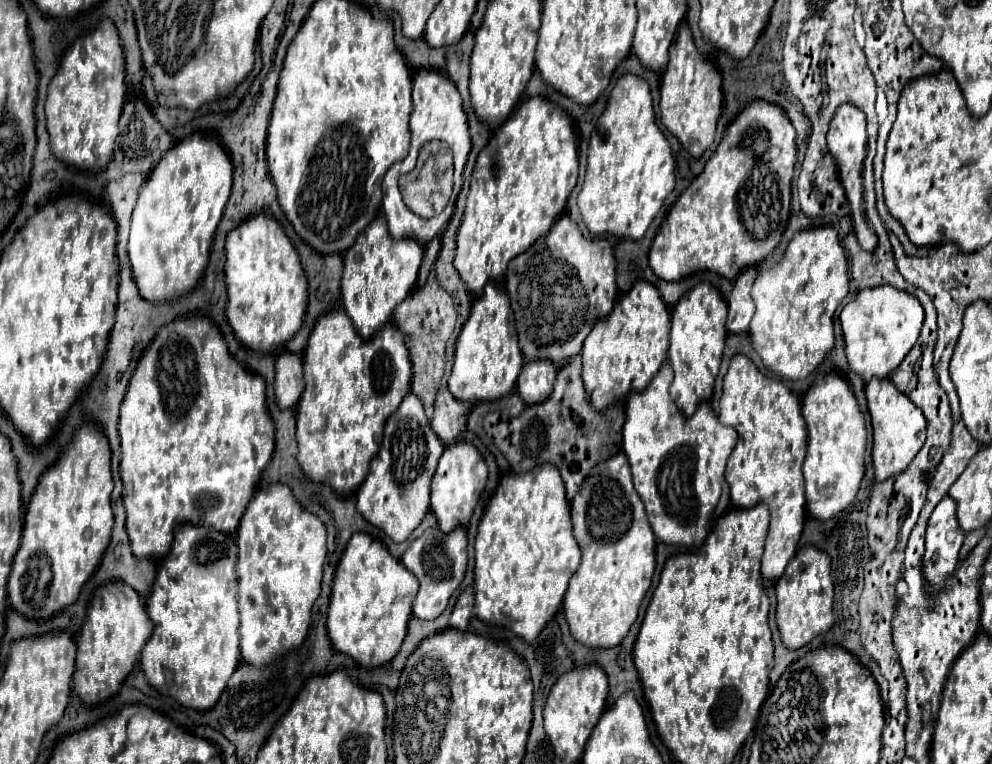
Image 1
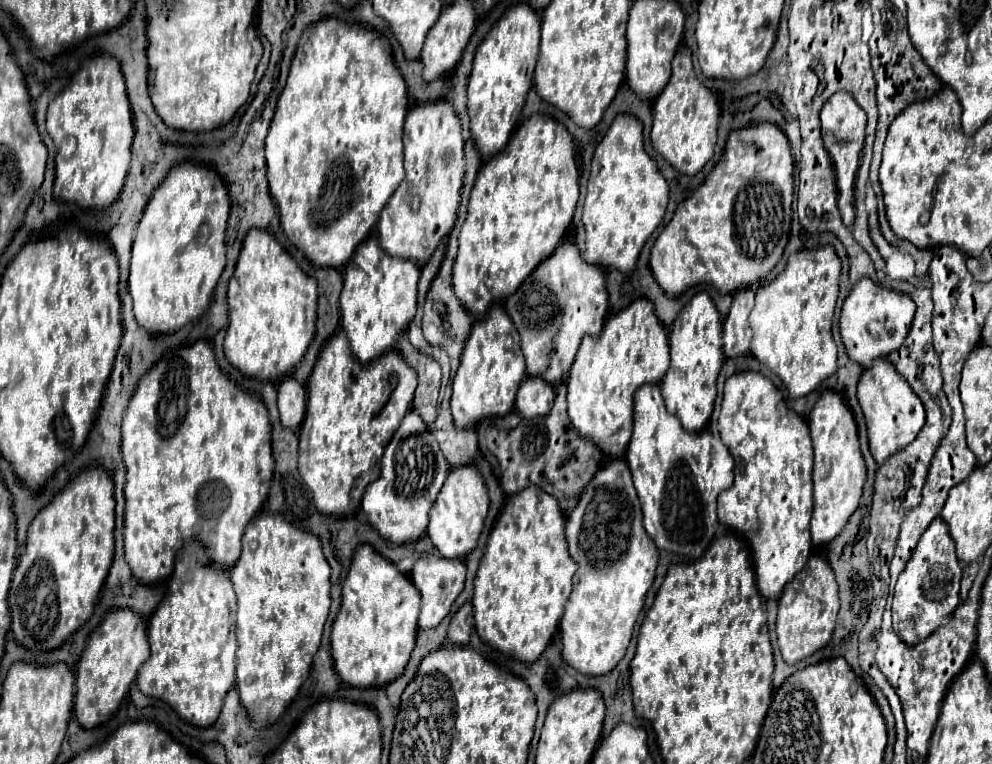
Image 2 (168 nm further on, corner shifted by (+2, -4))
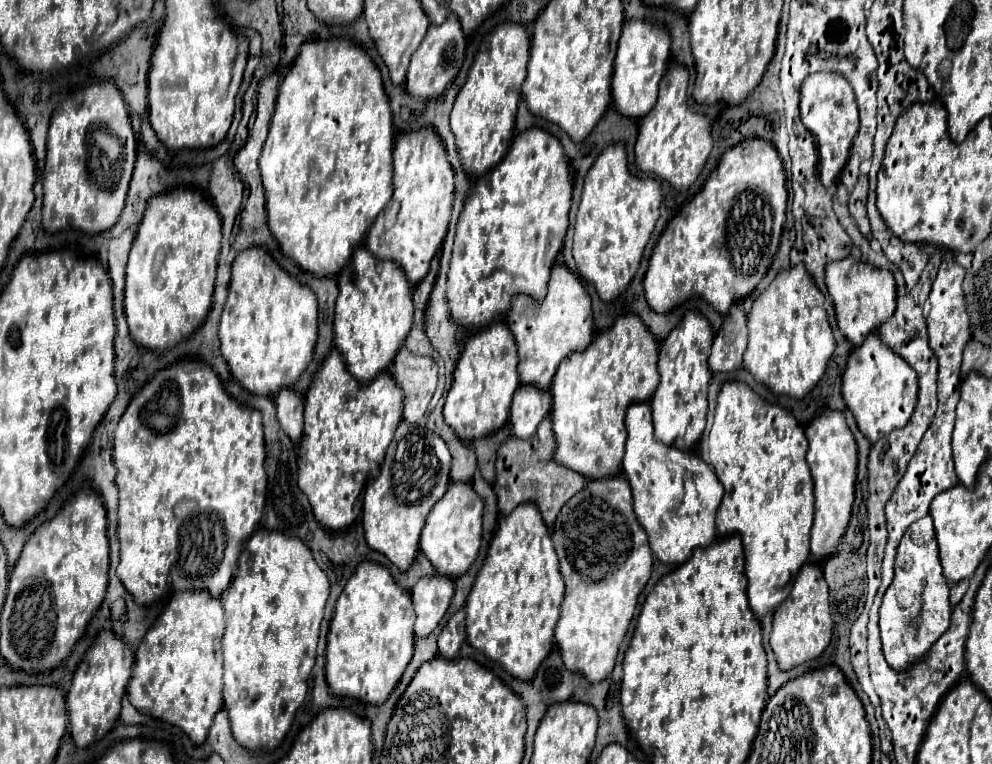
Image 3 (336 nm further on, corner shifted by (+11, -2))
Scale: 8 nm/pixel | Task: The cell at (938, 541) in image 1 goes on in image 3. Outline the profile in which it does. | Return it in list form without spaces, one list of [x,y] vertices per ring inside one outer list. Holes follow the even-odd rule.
[[[930,516],[912,524],[898,546],[894,562],[894,580],[888,586],[880,606],[880,632],[882,648],[888,664],[894,670],[906,670],[914,660],[926,656],[928,648],[946,632],[950,624],[948,580],[942,572],[938,542]]]

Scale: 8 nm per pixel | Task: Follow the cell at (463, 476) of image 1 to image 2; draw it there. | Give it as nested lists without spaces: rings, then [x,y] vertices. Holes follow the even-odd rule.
[[[475,466],[451,470],[437,496],[435,506],[429,512],[427,536],[431,538],[433,546],[443,558],[465,558],[469,552],[477,548],[477,540],[481,536],[487,510],[489,510],[489,492],[481,472]]]

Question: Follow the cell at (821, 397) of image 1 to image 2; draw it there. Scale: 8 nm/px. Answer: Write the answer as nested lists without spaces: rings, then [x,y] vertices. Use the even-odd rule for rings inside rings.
[[[825,390],[815,408],[811,410],[809,428],[815,450],[815,464],[813,464],[815,508],[811,516],[811,534],[815,546],[825,546],[841,534],[849,516],[857,510],[859,498],[863,494],[863,484],[867,478],[867,468],[859,450],[857,424],[849,408],[843,404],[841,396],[837,396],[831,390]]]

